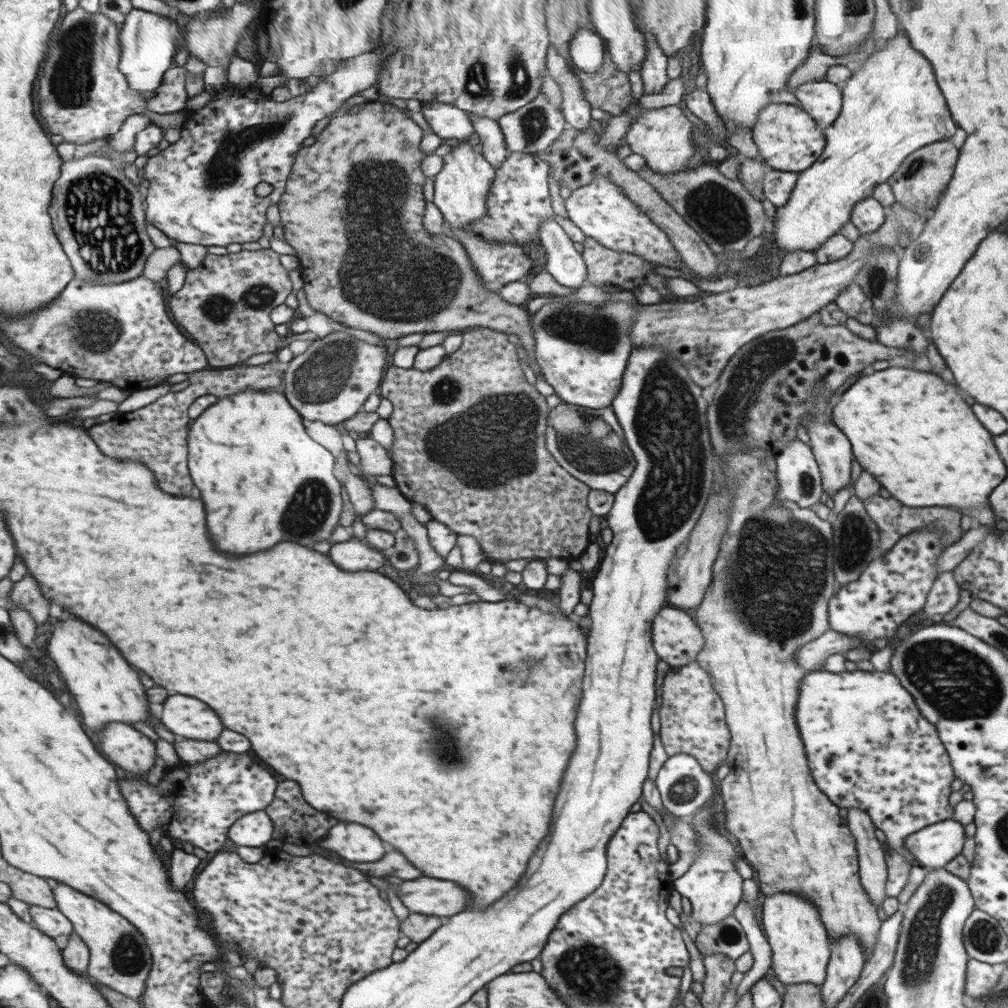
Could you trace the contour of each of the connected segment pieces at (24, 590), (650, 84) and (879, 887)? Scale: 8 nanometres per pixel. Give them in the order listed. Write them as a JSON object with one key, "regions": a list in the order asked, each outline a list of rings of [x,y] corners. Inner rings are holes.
{"regions":[[[[27,573],[19,582],[14,583],[9,598],[16,607],[28,610],[39,624],[51,620],[49,610],[52,602],[32,574]]],[[[643,32],[642,35],[644,36],[644,48],[646,48],[646,58],[639,70],[642,92],[650,95],[657,94],[668,81],[665,69],[668,57],[663,55],[653,34]]],[[[845,808],[847,828],[856,840],[859,876],[862,888],[870,896],[871,904],[880,908],[885,896],[887,867],[884,861],[884,845],[875,838],[875,827],[867,814],[859,808]]]]}

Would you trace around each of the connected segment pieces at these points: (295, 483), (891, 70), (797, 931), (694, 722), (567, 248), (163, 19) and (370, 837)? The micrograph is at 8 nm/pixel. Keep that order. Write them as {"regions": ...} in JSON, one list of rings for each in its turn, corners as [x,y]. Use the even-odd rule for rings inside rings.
{"regions":[[[[244,390],[220,398],[194,420],[190,427],[190,473],[201,490],[207,508],[207,526],[219,550],[231,556],[269,550],[283,540],[313,548],[317,542],[331,542],[343,512],[341,482],[335,476],[335,455],[311,438],[301,413],[284,393]]],[[[898,29],[898,32],[893,38],[890,38],[886,42],[883,48],[873,51],[865,63],[846,80],[846,84],[841,91],[841,114],[838,115],[838,118],[835,119],[829,127],[823,130],[826,139],[826,146],[824,147],[823,154],[819,156],[819,159],[816,160],[811,167],[798,173],[788,201],[783,203],[779,208],[775,207],[774,217],[769,227],[771,241],[775,244],[775,248],[779,248],[779,250],[783,250],[783,252],[804,250],[805,252],[813,253],[815,250],[818,250],[827,239],[838,234],[839,228],[851,219],[851,211],[853,211],[855,204],[858,204],[858,202],[864,198],[871,197],[874,192],[874,187],[878,184],[885,183],[886,180],[898,170],[902,160],[905,159],[907,155],[913,154],[918,148],[929,146],[931,143],[937,143],[940,140],[951,141],[951,136],[955,136],[955,132],[959,132],[959,124],[955,124],[955,120],[951,118],[951,112],[949,112],[947,102],[945,102],[945,96],[941,94],[941,88],[939,88],[939,84],[937,84],[937,80],[935,80],[933,66],[923,58],[920,52],[917,52],[917,49],[910,44],[910,41],[900,29]]],[[[777,892],[765,896],[761,911],[761,928],[769,943],[770,968],[781,984],[808,982],[821,986],[827,975],[830,958],[830,942],[823,928],[818,908],[793,892]]],[[[697,661],[679,667],[669,667],[662,676],[661,704],[659,707],[659,738],[667,757],[689,754],[702,766],[713,772],[721,760],[727,758],[731,732],[726,724],[723,700],[712,684],[710,674]]],[[[545,220],[538,231],[541,248],[545,252],[545,272],[565,288],[581,288],[587,278],[582,256],[573,249],[573,243],[555,221]]],[[[134,9],[121,27],[122,62],[119,63],[119,70],[126,75],[132,89],[150,99],[161,86],[165,72],[175,66],[175,54],[181,48],[179,26],[173,22],[173,15],[163,16],[156,12]]],[[[347,822],[337,824],[317,844],[327,850],[335,850],[339,856],[347,858],[347,862],[351,860],[351,864],[375,862],[385,852],[381,840],[369,828]]]]}

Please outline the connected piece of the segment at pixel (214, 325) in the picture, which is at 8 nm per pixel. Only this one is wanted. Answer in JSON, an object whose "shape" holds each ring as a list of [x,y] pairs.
{"shape":[[[275,250],[210,254],[198,268],[189,270],[185,279],[184,286],[172,296],[169,308],[187,336],[204,348],[210,366],[223,369],[241,365],[255,354],[278,350],[282,339],[275,332],[272,312],[294,291],[289,270]]]}

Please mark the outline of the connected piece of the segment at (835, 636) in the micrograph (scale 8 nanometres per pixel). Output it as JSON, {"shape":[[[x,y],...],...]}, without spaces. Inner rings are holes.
{"shape":[[[828,630],[810,643],[802,644],[794,652],[794,662],[809,672],[822,670],[825,658],[829,658],[831,654],[843,653],[861,644],[863,642],[860,638]]]}

